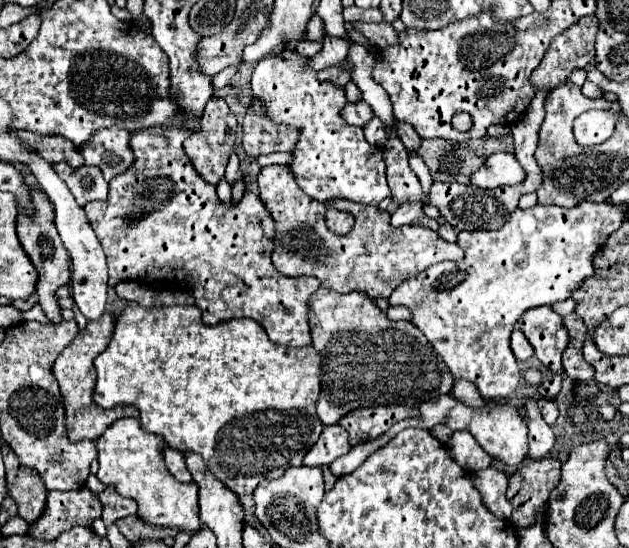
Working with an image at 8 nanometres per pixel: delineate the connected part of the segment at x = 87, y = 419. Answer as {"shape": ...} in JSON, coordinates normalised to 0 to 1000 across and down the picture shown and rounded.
{"shape":[[[164,571],[161,582],[141,586],[132,604],[122,608],[116,626],[100,637],[100,644],[91,651],[84,666],[84,684],[97,706],[97,721],[103,732],[103,757],[107,757],[107,794],[113,805],[129,805],[129,801],[154,801],[164,794],[164,786],[186,768],[189,761],[221,761],[221,746],[208,739],[186,739],[183,746],[164,746],[151,739],[148,732],[148,710],[151,710],[151,684],[148,684],[148,655],[167,641],[180,615],[183,600],[183,578],[176,571]]]}

